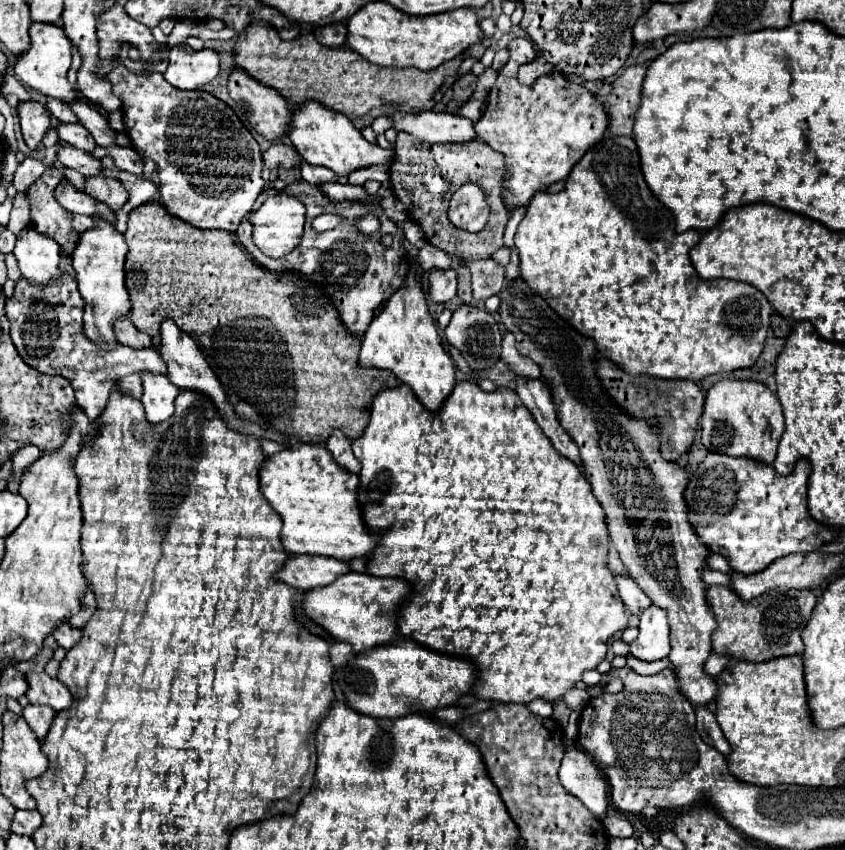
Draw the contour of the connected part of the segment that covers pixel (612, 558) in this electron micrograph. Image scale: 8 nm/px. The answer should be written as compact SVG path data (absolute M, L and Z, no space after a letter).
M610 546L610 554L608 554L608 566L612 572L616 574L628 574L628 570L624 570L624 564L618 558L618 552L614 550L614 546Z

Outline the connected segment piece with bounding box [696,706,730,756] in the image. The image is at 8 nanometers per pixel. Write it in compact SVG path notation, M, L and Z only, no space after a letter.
M704 706L696 708L696 726L698 726L698 734L702 736L702 740L706 744L714 746L724 756L730 754L730 744L724 738L722 730L720 730L720 726L716 722L716 716L708 708L704 708Z

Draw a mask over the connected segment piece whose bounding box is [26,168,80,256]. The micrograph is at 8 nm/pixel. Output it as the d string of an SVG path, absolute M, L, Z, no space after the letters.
M48 168L26 192L30 200L30 226L58 242L62 256L70 256L80 234L72 228L72 214L58 206L54 198L56 186L64 180L64 172Z

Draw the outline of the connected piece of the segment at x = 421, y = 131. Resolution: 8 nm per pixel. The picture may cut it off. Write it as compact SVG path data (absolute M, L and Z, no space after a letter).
M420 112L420 114L394 114L394 128L404 130L426 142L472 142L476 140L474 122L464 116Z

